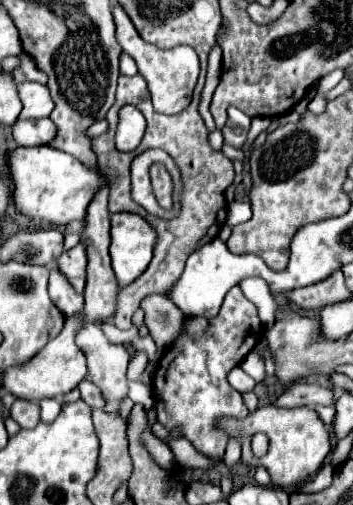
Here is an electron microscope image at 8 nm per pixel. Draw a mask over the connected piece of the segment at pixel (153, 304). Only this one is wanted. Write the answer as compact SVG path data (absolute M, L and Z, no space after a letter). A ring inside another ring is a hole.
M147 296L141 302L141 310L145 312L145 324L149 328L151 338L155 340L159 350L165 350L173 344L175 336L179 336L183 312L175 308L175 304L167 296Z

